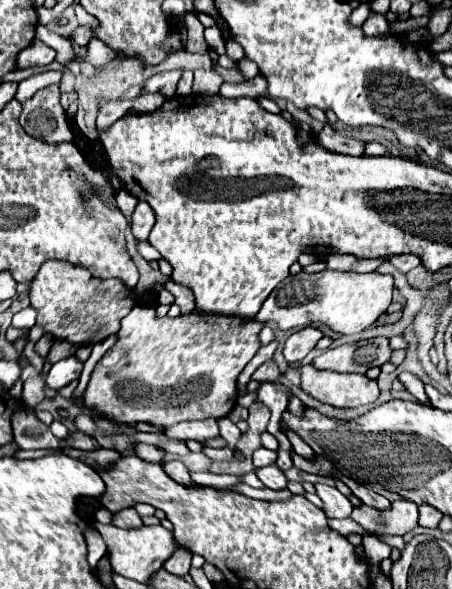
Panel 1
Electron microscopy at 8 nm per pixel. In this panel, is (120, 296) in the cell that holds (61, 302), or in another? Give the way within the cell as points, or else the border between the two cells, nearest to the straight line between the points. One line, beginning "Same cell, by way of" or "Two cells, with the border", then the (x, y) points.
Same cell, by way of (90, 299)

